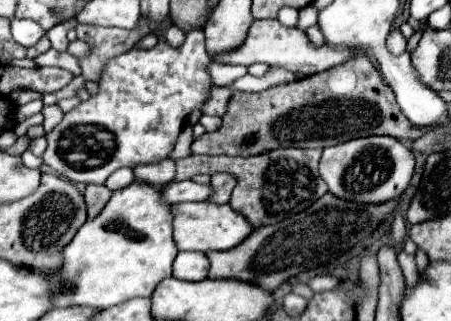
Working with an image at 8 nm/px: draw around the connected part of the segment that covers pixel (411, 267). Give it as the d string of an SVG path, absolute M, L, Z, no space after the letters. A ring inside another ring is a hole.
M399 251L399 265L401 265L401 269L403 269L405 283L407 283L407 285L415 285L415 283L417 283L417 277L419 277L417 263L415 263L415 255L409 255L409 253L405 253L405 251Z

